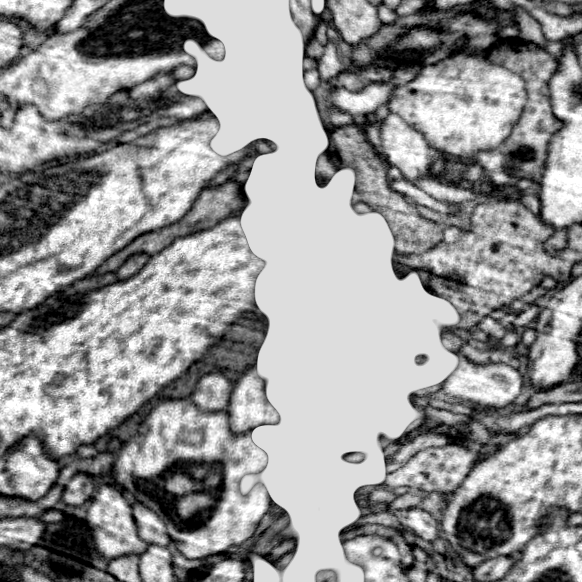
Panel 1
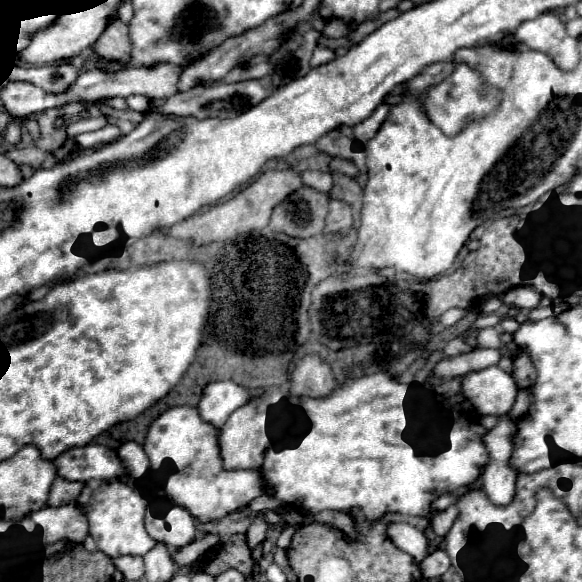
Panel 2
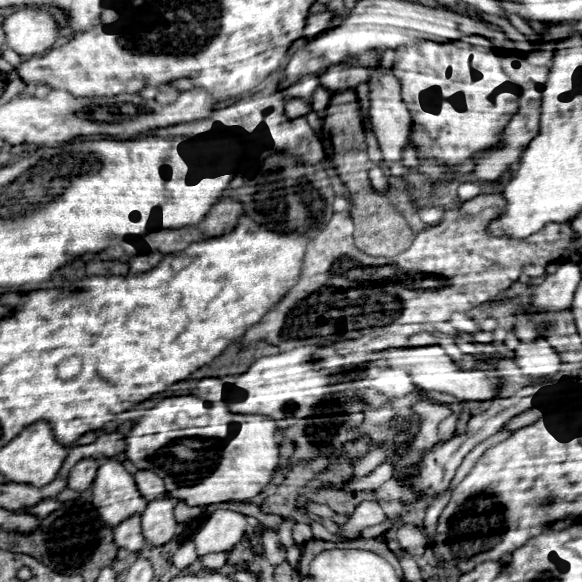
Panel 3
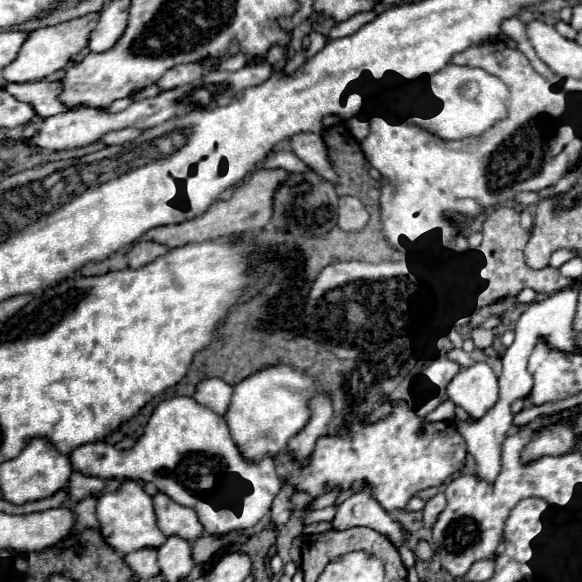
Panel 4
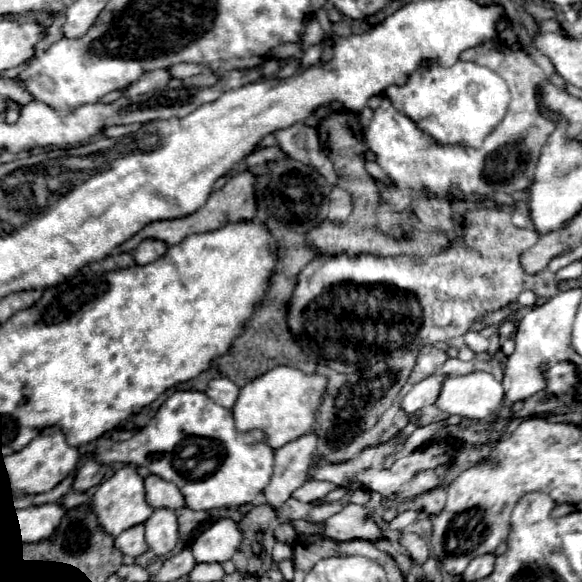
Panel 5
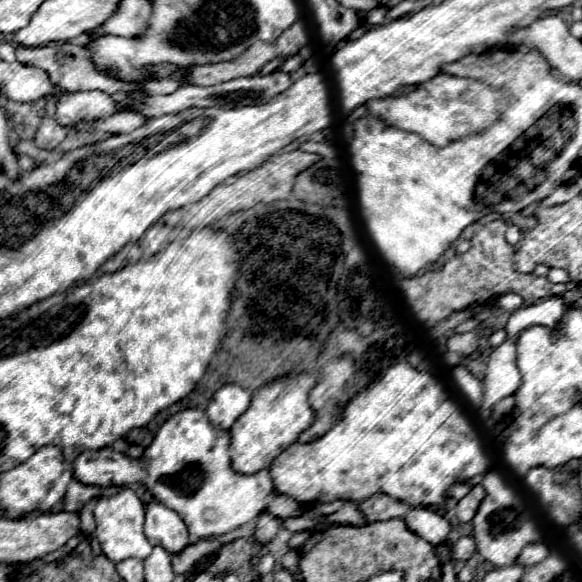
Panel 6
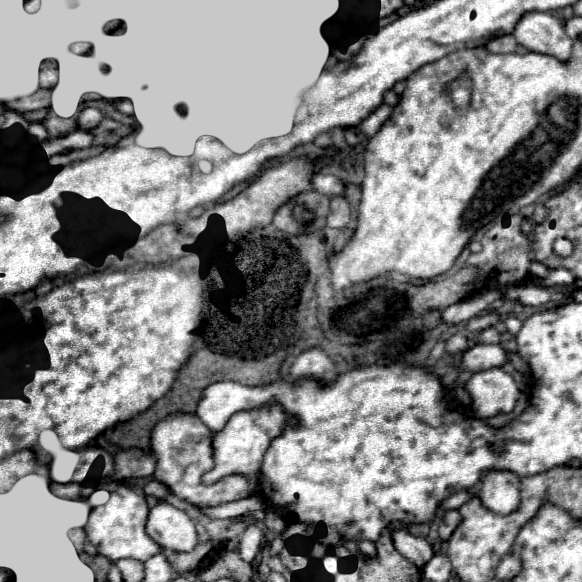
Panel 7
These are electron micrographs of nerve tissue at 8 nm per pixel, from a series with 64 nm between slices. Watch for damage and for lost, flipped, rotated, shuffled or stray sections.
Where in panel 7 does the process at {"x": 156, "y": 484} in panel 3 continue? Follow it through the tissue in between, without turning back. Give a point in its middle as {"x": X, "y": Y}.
{"x": 172, "y": 530}

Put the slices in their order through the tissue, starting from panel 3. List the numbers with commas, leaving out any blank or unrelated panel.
3, 1, 5, 4, 6, 2, 7

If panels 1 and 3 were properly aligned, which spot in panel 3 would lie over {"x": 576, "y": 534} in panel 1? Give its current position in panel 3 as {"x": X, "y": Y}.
{"x": 566, "y": 536}

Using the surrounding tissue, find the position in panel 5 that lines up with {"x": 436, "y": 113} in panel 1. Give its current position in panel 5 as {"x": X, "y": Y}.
{"x": 426, "y": 101}

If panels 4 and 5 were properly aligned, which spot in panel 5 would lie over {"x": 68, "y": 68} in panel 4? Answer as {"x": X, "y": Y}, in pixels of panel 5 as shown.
{"x": 44, "y": 59}

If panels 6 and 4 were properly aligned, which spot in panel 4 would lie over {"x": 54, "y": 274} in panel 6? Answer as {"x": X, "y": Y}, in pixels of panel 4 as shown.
{"x": 32, "y": 268}

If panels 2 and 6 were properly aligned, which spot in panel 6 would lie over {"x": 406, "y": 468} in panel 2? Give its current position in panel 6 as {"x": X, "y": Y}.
{"x": 431, "y": 457}

